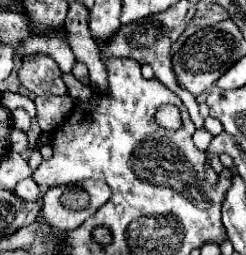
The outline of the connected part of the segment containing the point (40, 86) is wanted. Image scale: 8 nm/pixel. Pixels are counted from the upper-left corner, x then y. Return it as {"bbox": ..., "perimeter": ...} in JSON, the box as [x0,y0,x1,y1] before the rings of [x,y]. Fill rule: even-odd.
{"bbox":[18,54,68,96],"perimeter":[[[36,54],[24,60],[18,70],[20,82],[36,96],[68,96],[68,88],[62,80],[62,70],[54,58]]]}

